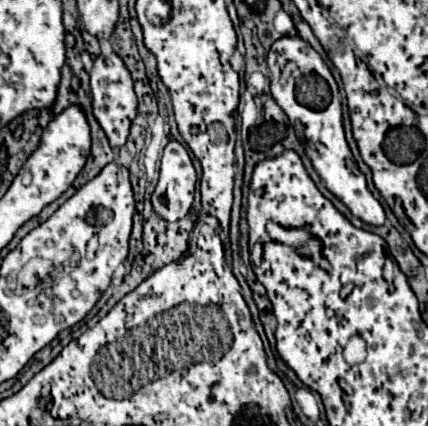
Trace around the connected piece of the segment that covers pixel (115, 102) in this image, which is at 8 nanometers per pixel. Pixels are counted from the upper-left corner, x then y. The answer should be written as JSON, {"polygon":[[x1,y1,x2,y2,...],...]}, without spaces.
{"polygon":[[111,53,111,55,101,57,93,63,91,95,93,95,93,113,99,121,99,125,103,127,103,131,107,133,109,143,115,143,115,147,125,145,125,141,129,137,131,121,135,119,135,115,138,113,138,99,135,91,133,91,131,73,119,55]]}

